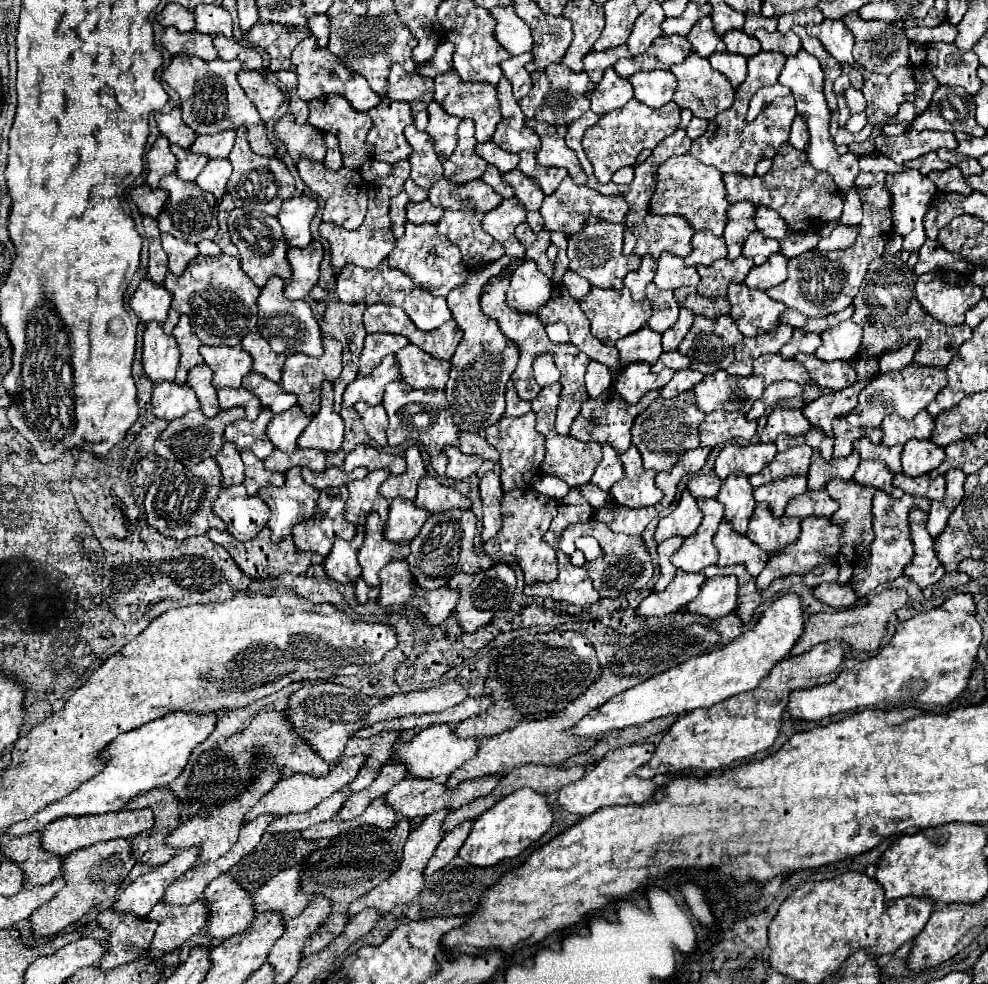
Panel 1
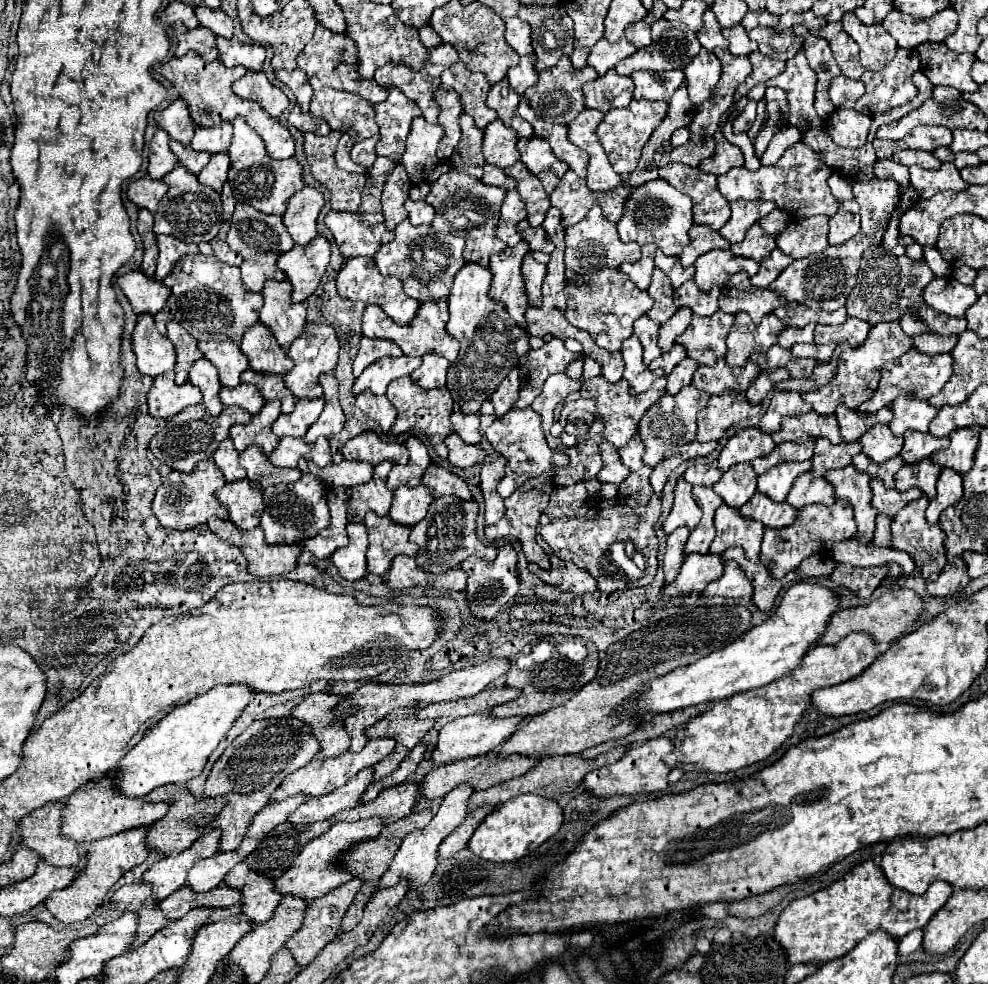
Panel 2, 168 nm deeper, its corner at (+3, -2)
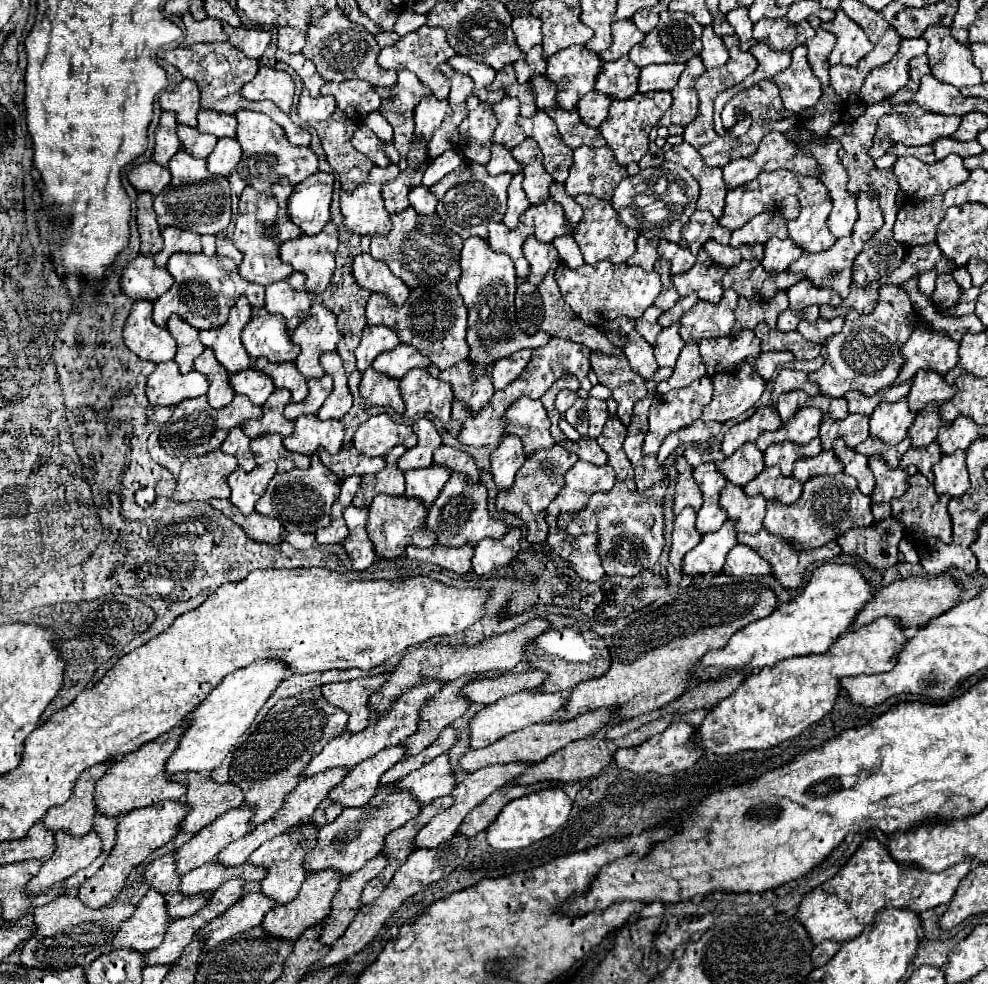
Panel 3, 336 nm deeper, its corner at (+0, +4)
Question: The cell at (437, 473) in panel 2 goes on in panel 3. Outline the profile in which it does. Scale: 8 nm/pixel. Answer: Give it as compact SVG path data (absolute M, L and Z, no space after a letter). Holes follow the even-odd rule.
M440 446L440 448L434 452L434 464L448 468L452 474L464 474L468 484L480 482L480 472L478 472L474 460L472 460L468 454L456 450L456 448Z

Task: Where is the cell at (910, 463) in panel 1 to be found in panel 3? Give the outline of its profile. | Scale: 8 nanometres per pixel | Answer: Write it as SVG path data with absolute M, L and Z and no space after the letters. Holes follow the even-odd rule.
M928 406L922 412L918 412L914 424L908 430L908 436L912 438L912 448L924 448L926 444L932 444L942 426L944 424L942 420L938 420L936 406Z

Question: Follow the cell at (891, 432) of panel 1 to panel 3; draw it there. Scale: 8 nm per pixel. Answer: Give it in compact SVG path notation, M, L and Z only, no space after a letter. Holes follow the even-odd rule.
M916 372L906 400L912 412L922 412L922 408L926 408L928 404L942 406L952 396L954 386L948 386L944 382L944 376L938 376L936 372Z

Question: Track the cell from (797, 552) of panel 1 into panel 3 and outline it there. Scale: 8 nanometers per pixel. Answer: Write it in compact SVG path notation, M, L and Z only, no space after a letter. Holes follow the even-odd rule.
M846 474L818 476L816 480L808 480L804 484L802 496L792 506L768 502L764 528L770 534L786 540L798 552L812 550L812 548L820 548L832 540L838 540L838 536L846 534L852 528L870 526L874 522L870 504L872 504L872 500L858 490L858 484L854 478L850 478Z

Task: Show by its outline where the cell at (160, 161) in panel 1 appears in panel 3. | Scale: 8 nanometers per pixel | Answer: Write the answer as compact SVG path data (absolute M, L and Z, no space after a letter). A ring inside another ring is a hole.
M162 112L160 124L156 128L156 148L152 160L160 166L166 166L170 158L182 150L182 142L176 136L176 118L174 112Z

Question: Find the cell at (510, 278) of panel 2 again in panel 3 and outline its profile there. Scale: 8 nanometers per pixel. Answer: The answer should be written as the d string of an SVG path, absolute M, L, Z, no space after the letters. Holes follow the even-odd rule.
M498 222L498 224L490 224L488 230L490 230L490 236L488 236L490 248L494 252L508 254L514 262L516 276L526 280L528 274L530 274L530 264L522 254L522 244L534 232L534 228L526 228L524 224L518 224L514 230L510 230L502 222Z

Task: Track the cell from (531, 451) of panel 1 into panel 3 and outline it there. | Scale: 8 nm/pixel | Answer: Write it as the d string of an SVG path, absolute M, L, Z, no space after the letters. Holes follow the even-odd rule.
M518 398L504 414L506 434L514 434L524 444L524 454L530 458L542 448L552 448L556 442L550 436L550 420L540 400Z

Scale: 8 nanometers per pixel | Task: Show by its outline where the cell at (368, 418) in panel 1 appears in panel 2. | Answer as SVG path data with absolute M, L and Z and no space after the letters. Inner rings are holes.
M365 390L363 394L357 396L355 404L373 420L377 420L381 424L381 430L387 434L387 430L393 426L395 418L397 418L397 410L395 406L385 398L385 396L375 396L369 390Z

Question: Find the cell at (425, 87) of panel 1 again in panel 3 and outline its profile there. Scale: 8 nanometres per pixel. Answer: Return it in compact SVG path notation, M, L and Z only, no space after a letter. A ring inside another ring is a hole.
M422 26L416 32L410 32L406 36L402 36L402 40L398 40L398 44L390 46L390 48L382 48L380 56L378 56L378 66L384 70L410 70L416 74L416 78L426 84L432 94L438 100L446 100L448 92L450 92L450 82L440 74L438 66L442 62L446 62L448 58L452 58L456 52L452 50L452 46L446 40L446 32L442 32L442 28L432 28L432 26Z

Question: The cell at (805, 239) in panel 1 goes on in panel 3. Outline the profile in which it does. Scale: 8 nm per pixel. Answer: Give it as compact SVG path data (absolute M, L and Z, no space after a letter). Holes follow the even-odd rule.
M786 170L764 172L762 176L754 178L754 182L744 184L742 188L728 190L724 216L718 222L720 222L720 226L734 232L736 228L742 228L748 220L752 220L756 214L780 208L780 202L786 198L786 194L796 194L802 204L800 216L796 220L788 222L788 236L792 240L796 240L796 244L804 252L820 252L820 250L830 248L836 242L836 238L828 230L828 214L832 210L832 200L826 192L826 186L818 178L810 178L810 176L802 176L802 174L794 174L794 172L786 172Z

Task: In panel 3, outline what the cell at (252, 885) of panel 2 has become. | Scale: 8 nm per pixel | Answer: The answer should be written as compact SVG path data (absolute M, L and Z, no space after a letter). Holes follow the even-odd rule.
M302 826L298 830L290 830L288 834L280 834L272 840L264 842L256 852L250 854L248 864L258 866L258 868L266 868L266 878L260 882L260 892L262 894L266 894L268 898L272 898L278 904L288 904L290 900L296 898L296 894L298 894L306 874L308 874L302 868L302 856L314 846L316 832L318 832L318 828L314 828L314 826Z

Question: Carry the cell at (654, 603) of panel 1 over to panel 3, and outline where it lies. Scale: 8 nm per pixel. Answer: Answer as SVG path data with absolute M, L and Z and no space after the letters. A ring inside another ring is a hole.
M724 524L718 532L702 536L700 544L688 552L682 564L682 574L720 574L728 552L736 546L736 532L730 524Z

